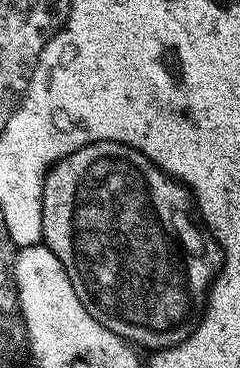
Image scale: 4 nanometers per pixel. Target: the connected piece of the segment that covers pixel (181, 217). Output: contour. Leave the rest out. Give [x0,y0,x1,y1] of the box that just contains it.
[41,141,224,351]

